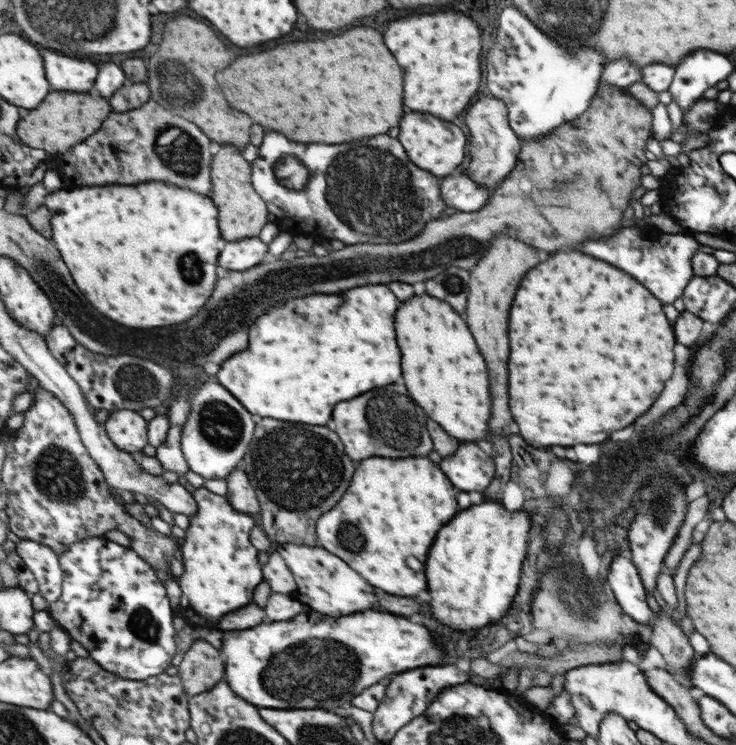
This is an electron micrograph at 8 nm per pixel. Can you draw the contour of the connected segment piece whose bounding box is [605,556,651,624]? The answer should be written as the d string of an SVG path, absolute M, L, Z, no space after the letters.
M615 556L607 568L606 583L620 604L621 610L636 623L645 624L651 618L651 610L645 602L645 592L641 588L636 566L633 562Z

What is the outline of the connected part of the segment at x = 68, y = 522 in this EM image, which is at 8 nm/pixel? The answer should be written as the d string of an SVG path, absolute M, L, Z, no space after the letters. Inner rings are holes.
M39 386L32 389L34 400L24 413L22 425L8 433L7 456L1 470L3 488L9 492L5 508L10 524L9 530L21 540L34 541L49 546L57 556L61 556L72 548L73 543L89 538L101 538L111 530L120 530L130 539L130 547L145 561L151 564L153 570L160 569L168 573L169 562L175 559L177 545L173 538L165 536L158 530L149 529L127 513L127 510L111 496L111 486L106 481L104 471L97 461L89 454L77 426L72 410L57 398L50 390Z

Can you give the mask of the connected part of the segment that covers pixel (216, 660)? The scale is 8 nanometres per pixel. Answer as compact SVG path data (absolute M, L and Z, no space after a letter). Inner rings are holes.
M197 640L180 662L179 676L184 680L187 693L197 696L224 681L225 670L226 662L221 660L221 652L213 644Z

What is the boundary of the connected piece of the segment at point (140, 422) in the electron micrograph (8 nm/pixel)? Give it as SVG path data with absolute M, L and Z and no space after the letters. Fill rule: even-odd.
M125 409L111 412L104 425L111 440L121 450L137 456L150 444L149 423L139 412Z

